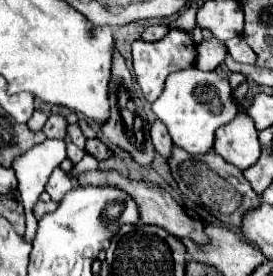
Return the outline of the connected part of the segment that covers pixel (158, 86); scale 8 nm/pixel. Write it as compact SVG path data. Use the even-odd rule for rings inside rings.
M169 29L169 33L163 39L153 41L153 43L147 43L143 39L137 39L133 43L133 71L135 71L137 83L139 83L145 99L149 103L153 103L163 93L167 75L195 67L195 59L197 59L195 43L191 39L191 35L183 29Z

